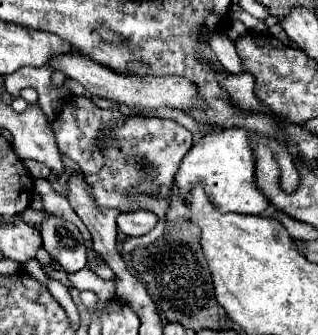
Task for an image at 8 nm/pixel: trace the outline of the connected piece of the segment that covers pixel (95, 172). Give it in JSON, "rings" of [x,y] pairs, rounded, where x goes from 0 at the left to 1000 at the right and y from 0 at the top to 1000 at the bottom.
{"rings":[[[223,284],[223,301],[192,319],[160,385],[186,451],[255,499],[305,606],[368,618],[374,630],[469,624],[494,648],[525,636],[544,528],[607,433],[601,391],[575,373],[538,355],[387,343],[368,325],[318,325],[280,290]]]}

